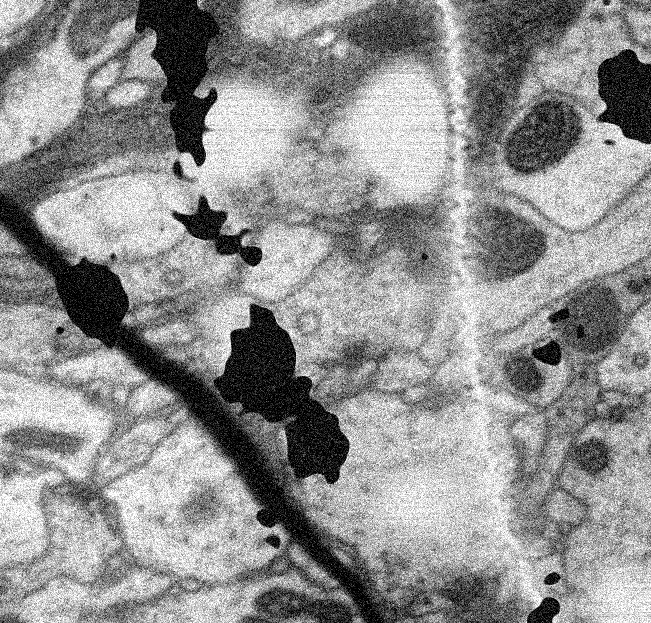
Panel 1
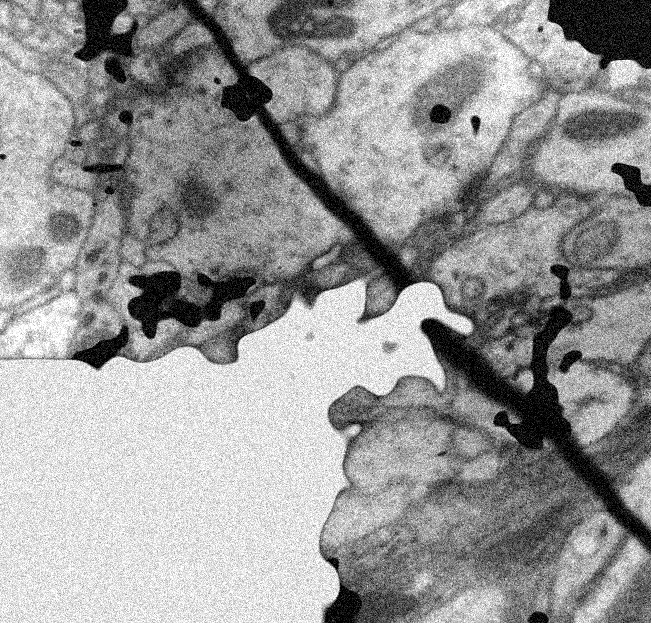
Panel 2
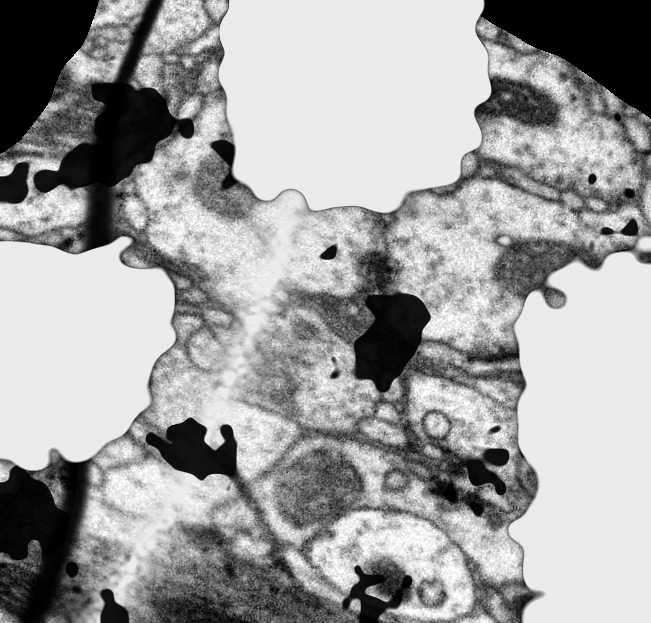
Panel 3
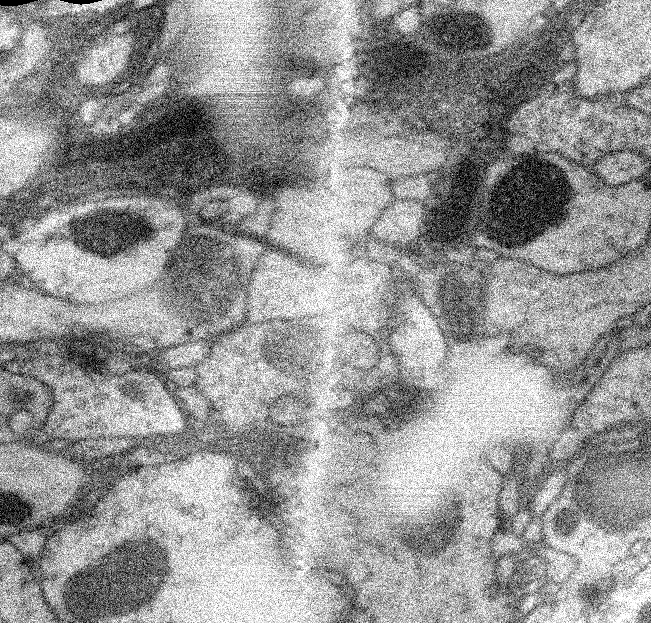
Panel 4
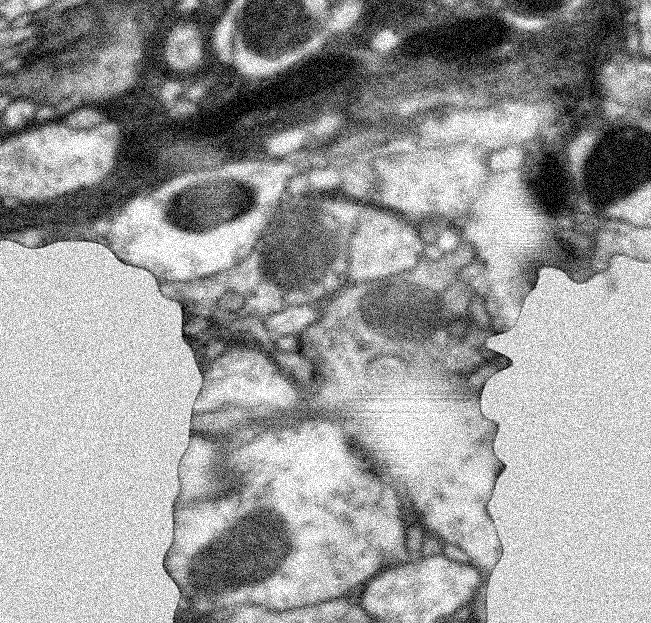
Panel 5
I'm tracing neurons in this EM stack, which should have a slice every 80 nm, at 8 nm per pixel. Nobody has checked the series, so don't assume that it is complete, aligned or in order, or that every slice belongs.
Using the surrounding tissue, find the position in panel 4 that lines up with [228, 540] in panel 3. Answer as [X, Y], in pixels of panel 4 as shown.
[241, 193]

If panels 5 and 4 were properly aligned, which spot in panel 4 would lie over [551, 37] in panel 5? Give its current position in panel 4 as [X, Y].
[479, 71]

